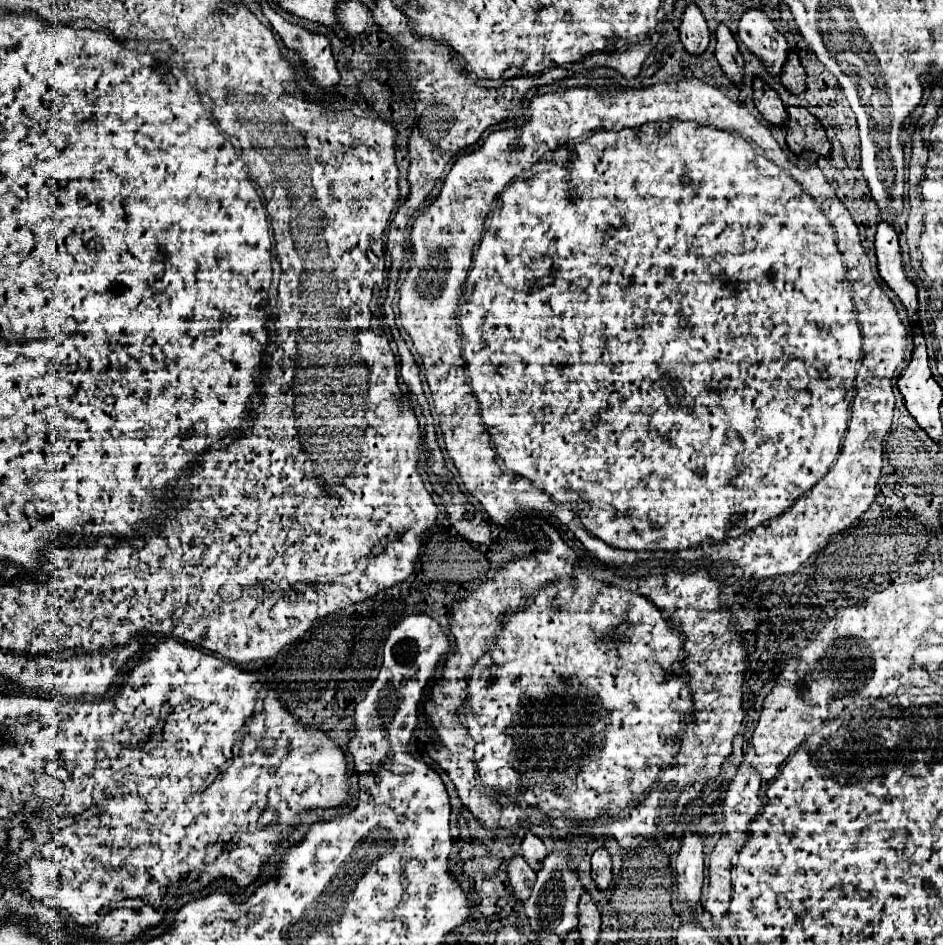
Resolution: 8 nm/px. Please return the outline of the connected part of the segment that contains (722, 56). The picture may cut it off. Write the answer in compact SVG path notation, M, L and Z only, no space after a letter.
M719 24L719 28L717 28L715 56L717 56L717 62L719 62L721 70L725 72L725 76L735 86L743 86L743 76L745 76L743 74L743 56L737 48L733 34L729 32L729 28L725 24Z

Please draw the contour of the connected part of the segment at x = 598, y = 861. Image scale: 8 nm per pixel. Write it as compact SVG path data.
M597 850L591 858L591 876L599 890L607 890L611 884L611 856L607 850Z

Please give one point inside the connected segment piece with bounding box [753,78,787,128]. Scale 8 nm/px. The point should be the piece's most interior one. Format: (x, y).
(768, 103)

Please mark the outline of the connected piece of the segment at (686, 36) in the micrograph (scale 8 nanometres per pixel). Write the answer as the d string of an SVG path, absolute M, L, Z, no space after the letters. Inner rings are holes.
M689 4L681 22L681 42L685 50L693 56L699 56L707 50L709 40L711 40L711 34L701 10L695 4Z

